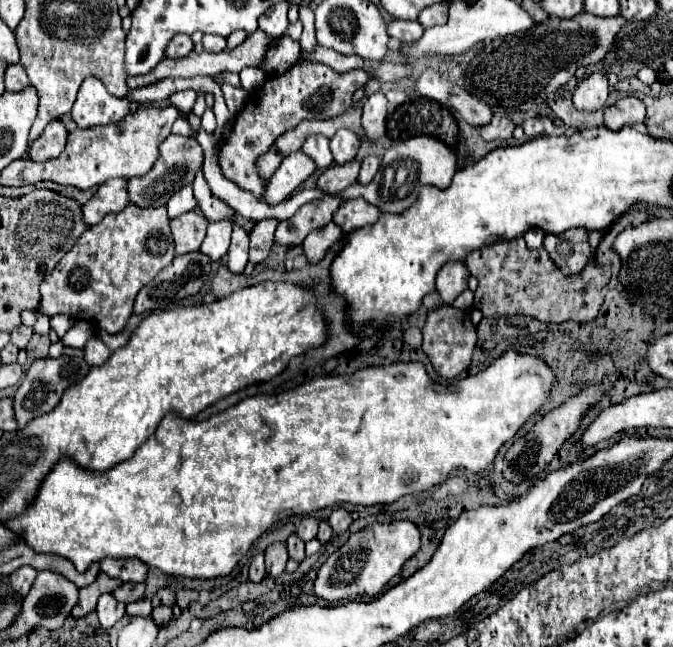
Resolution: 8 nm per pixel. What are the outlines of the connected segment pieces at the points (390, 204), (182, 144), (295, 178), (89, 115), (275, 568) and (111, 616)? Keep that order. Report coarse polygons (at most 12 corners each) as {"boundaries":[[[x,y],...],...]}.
{"boundaries":[[[433,136],[395,142],[377,176],[339,198],[363,196],[399,214],[419,186],[447,188],[457,152]],[[171,134],[145,176],[129,180],[131,204],[167,204],[193,184],[203,150]],[[301,150],[289,154],[265,186],[263,200],[279,204],[315,172]],[[89,76],[71,114],[79,128],[121,122],[129,98]],[[285,544],[265,550],[267,574],[277,578],[285,572],[289,556]],[[111,594],[97,602],[97,616],[105,630],[125,616],[125,604]]]}

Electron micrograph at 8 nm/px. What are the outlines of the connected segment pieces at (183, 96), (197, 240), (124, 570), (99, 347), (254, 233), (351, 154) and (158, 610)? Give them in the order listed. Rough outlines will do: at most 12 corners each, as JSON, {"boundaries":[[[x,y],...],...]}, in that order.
{"boundaries":[[[195,90],[175,92],[167,98],[183,114],[193,108]],[[197,210],[173,218],[175,252],[199,250],[209,222]],[[137,558],[101,560],[101,570],[123,582],[145,582],[147,564]],[[93,338],[85,350],[89,366],[103,366],[111,354],[99,338]],[[259,220],[251,230],[249,260],[267,258],[277,220]],[[339,130],[331,138],[337,164],[355,158],[361,138],[351,130]],[[155,606],[151,618],[165,626],[169,624],[171,608]]]}

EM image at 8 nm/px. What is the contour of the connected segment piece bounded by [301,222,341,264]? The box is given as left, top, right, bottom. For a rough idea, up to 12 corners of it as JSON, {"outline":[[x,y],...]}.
{"outline":[[333,222],[303,240],[311,264],[319,262],[341,238]]}

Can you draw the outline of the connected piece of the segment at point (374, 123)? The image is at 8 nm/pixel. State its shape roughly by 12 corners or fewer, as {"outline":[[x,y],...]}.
{"outline":[[387,98],[365,100],[361,126],[369,142],[385,136]]}

